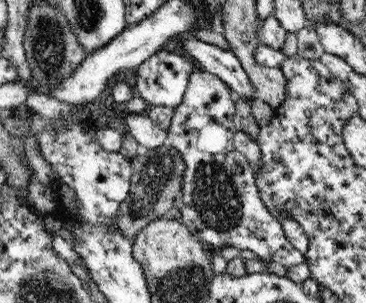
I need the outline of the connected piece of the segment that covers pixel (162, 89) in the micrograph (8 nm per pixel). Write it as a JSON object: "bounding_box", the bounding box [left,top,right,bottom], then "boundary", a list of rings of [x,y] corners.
{"bounding_box":[133,49,196,108],"boundary":[[[162,49],[137,68],[133,79],[137,96],[143,98],[149,106],[175,108],[182,104],[190,77],[195,70],[196,64],[189,57],[171,49]]]}

